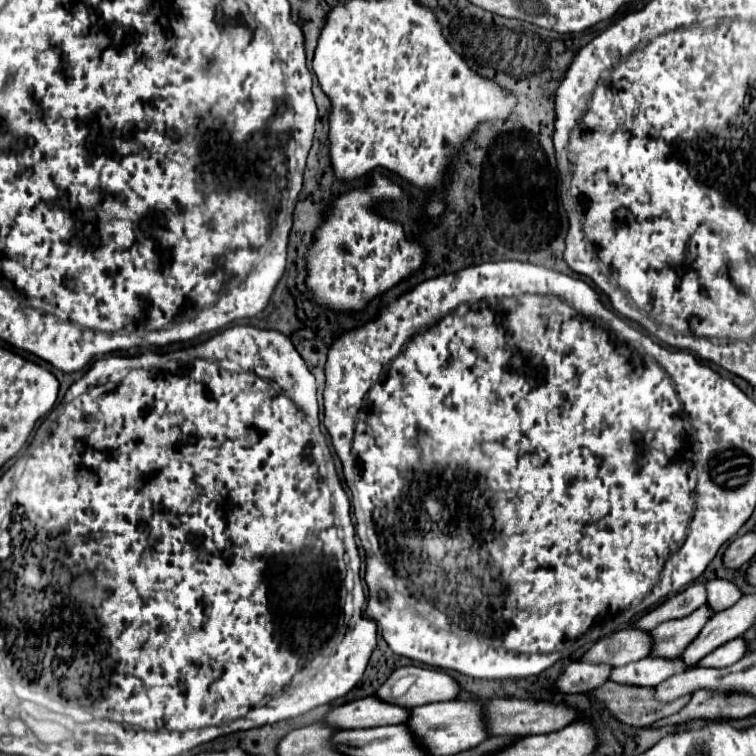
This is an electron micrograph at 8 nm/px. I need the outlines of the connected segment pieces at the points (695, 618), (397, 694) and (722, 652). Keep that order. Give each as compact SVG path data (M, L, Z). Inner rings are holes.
M702 605L694 613L682 619L672 619L666 621L664 625L658 625L650 631L652 637L652 651L650 657L664 657L664 659L674 659L678 657L684 647L694 641L694 637L700 633L704 623L710 619L710 609Z
M408 665L394 669L374 695L384 703L410 709L414 705L452 701L458 693L458 683L444 671Z
M742 637L720 645L718 649L714 649L712 653L708 653L702 661L698 661L698 667L728 667L734 665L736 661L740 661L746 655L746 641Z

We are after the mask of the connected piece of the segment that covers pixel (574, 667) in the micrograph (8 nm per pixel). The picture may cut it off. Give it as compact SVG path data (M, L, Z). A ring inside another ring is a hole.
M570 663L564 673L556 679L558 693L584 693L594 689L594 685L602 685L608 681L608 673L612 667L608 665L586 665L586 663Z

